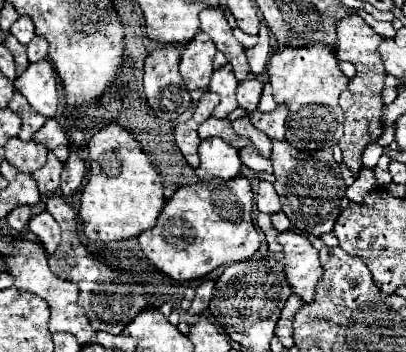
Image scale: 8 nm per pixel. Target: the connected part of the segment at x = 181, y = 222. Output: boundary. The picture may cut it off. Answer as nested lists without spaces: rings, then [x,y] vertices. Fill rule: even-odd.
[[[245,176],[181,186],[163,206],[159,224],[139,236],[145,256],[169,278],[189,282],[211,270],[251,258],[259,248],[259,234],[251,220],[253,192]]]

